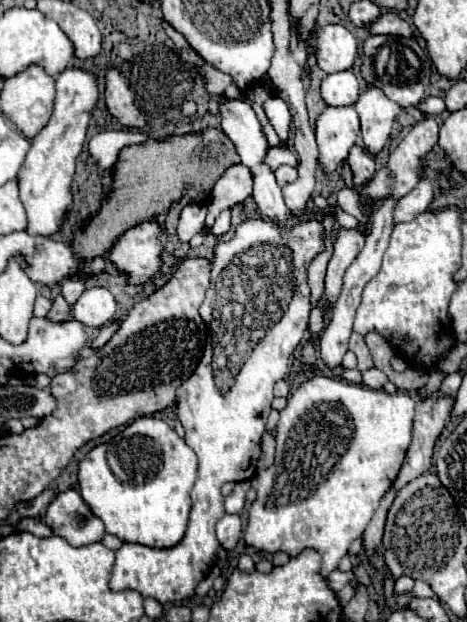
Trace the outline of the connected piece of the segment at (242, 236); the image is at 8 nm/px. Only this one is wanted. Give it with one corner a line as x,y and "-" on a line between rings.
245,219
235,237
221,241
215,247
211,287
201,303
201,317
207,323
213,339
207,345
195,373
177,389
177,417
185,427
185,443
197,453
197,479
191,491
193,509
189,527
183,539
169,549
151,549
139,543
123,543
117,551
111,589
137,589
143,597
153,597
159,603
175,603
191,597
197,583
209,575
213,555
219,551
215,523
225,515
221,487
227,481
245,481
255,475
255,465
261,455
261,435
271,413
273,385
287,375
287,361
307,331
311,291
307,285
307,267
313,257
323,251
323,225
317,219
299,223
291,229
277,229
267,219

